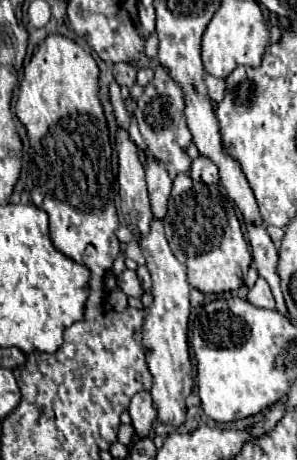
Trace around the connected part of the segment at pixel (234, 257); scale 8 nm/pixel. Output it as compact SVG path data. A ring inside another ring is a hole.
M181 173L173 179L169 209L163 223L169 247L173 255L187 265L187 277L195 289L201 293L225 293L243 287L243 277L251 265L251 251L227 197L219 193L213 195L207 185Z

